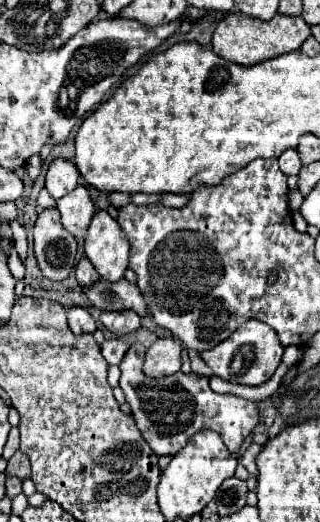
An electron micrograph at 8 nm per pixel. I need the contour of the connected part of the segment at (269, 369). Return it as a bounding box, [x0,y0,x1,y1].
[203,319,285,385]

